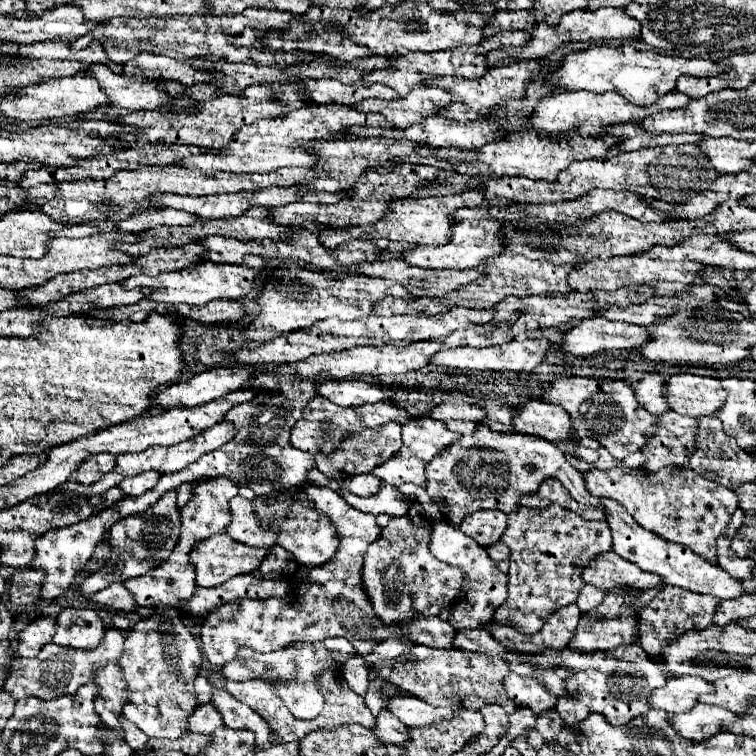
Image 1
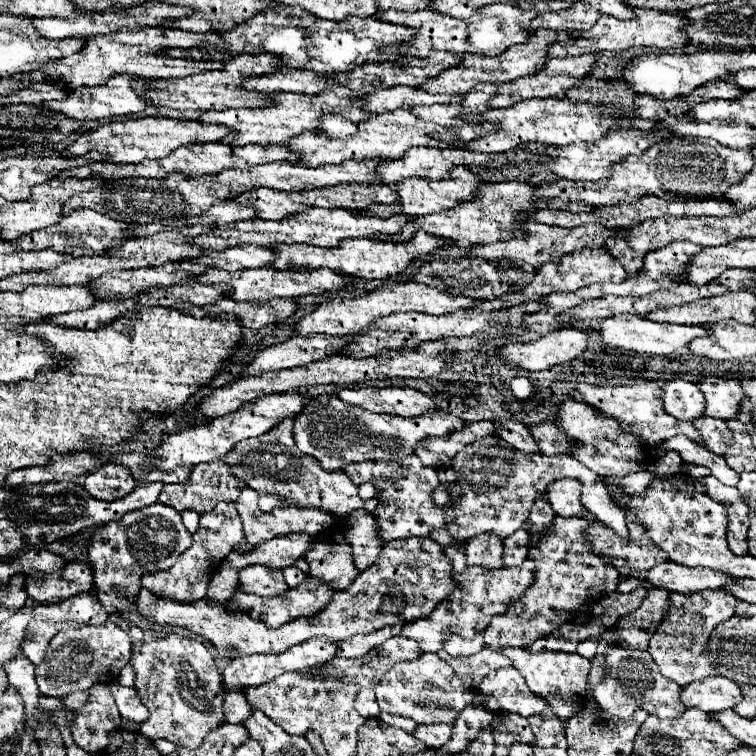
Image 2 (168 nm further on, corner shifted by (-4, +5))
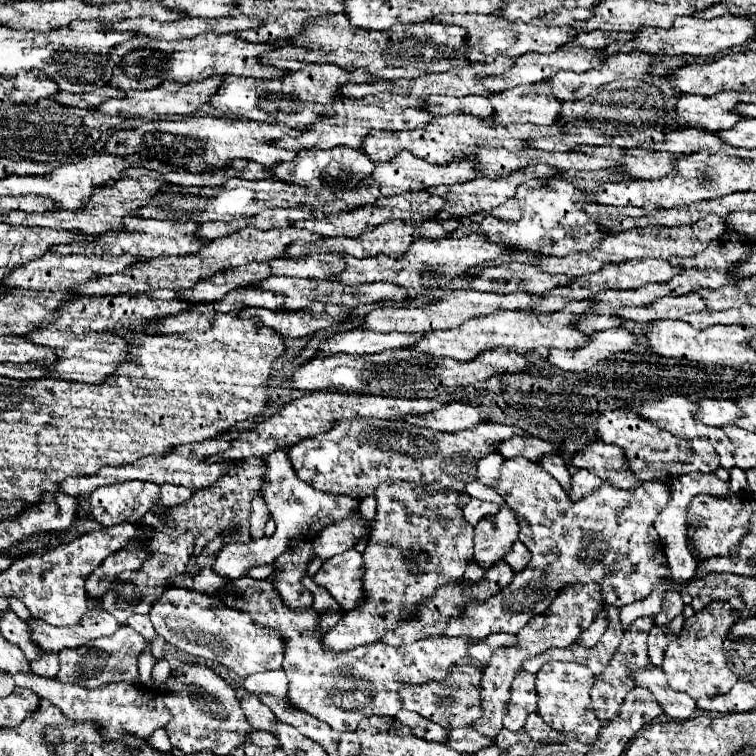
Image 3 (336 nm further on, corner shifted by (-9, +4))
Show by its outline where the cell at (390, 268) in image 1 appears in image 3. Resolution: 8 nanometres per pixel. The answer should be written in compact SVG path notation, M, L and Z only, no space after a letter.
M505 263L499 267L487 267L471 279L475 291L511 293L527 289L529 293L547 293L555 287L567 285L571 279L565 275L549 275L527 263Z

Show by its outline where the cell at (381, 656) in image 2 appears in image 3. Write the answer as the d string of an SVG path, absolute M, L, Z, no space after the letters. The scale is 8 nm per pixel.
M241 577L235 581L227 581L221 591L215 593L215 597L221 599L221 603L229 609L243 611L251 617L251 621L265 629L275 629L283 637L283 671L289 679L289 699L299 709L307 711L309 715L317 717L319 721L325 721L335 731L355 731L359 721L371 715L383 715L383 717L395 717L401 709L401 697L399 691L405 685L425 685L429 681L445 681L451 675L451 667L463 663L469 657L469 647L473 641L469 637L427 637L425 641L415 641L401 647L391 647L383 641L369 643L355 647L351 651L333 651L325 647L323 633L319 633L319 613L313 609L303 609L301 613L293 613L291 609L285 609L277 589L263 579L251 579Z

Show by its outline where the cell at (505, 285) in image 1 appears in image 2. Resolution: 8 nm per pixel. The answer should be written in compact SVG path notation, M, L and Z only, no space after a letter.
M584 248L580 252L570 252L568 256L562 256L560 262L548 262L542 264L536 274L534 280L524 286L522 290L516 292L506 292L504 296L496 296L492 300L484 300L480 306L474 306L472 310L496 310L496 308L506 308L512 304L522 304L522 302L530 302L530 300L538 300L546 294L552 292L574 292L582 286L590 286L592 282L622 282L626 280L630 274L624 272L622 264L618 264L618 260L612 260L612 256L608 256L606 252L600 250L592 250L592 248Z

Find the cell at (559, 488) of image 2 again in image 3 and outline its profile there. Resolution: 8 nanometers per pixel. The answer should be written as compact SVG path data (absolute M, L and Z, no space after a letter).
M577 469L573 475L573 485L571 485L571 499L583 499L587 493L591 495L601 487L601 479L595 473L589 473L587 469Z

